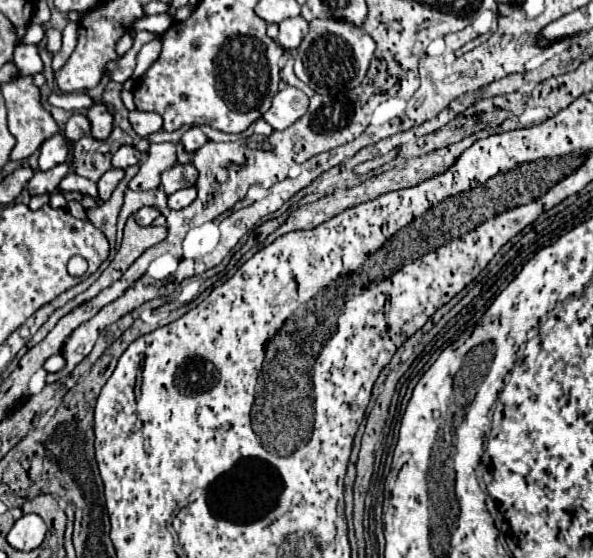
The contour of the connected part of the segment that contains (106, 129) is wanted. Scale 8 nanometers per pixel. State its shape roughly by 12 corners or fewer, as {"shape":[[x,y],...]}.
{"shape":[[106,104],[88,108],[90,136],[106,140],[114,126],[114,116]]}

